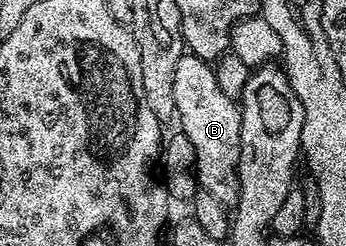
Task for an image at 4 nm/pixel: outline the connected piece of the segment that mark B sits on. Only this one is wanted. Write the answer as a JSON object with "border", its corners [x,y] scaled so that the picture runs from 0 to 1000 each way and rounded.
{"border":[[[538,211],[506,272],[509,488],[523,488],[520,537],[552,565],[569,650],[569,748],[610,776],[633,825],[682,837],[691,793],[691,630],[697,626],[697,451],[688,415],[633,354],[618,268]]]}

